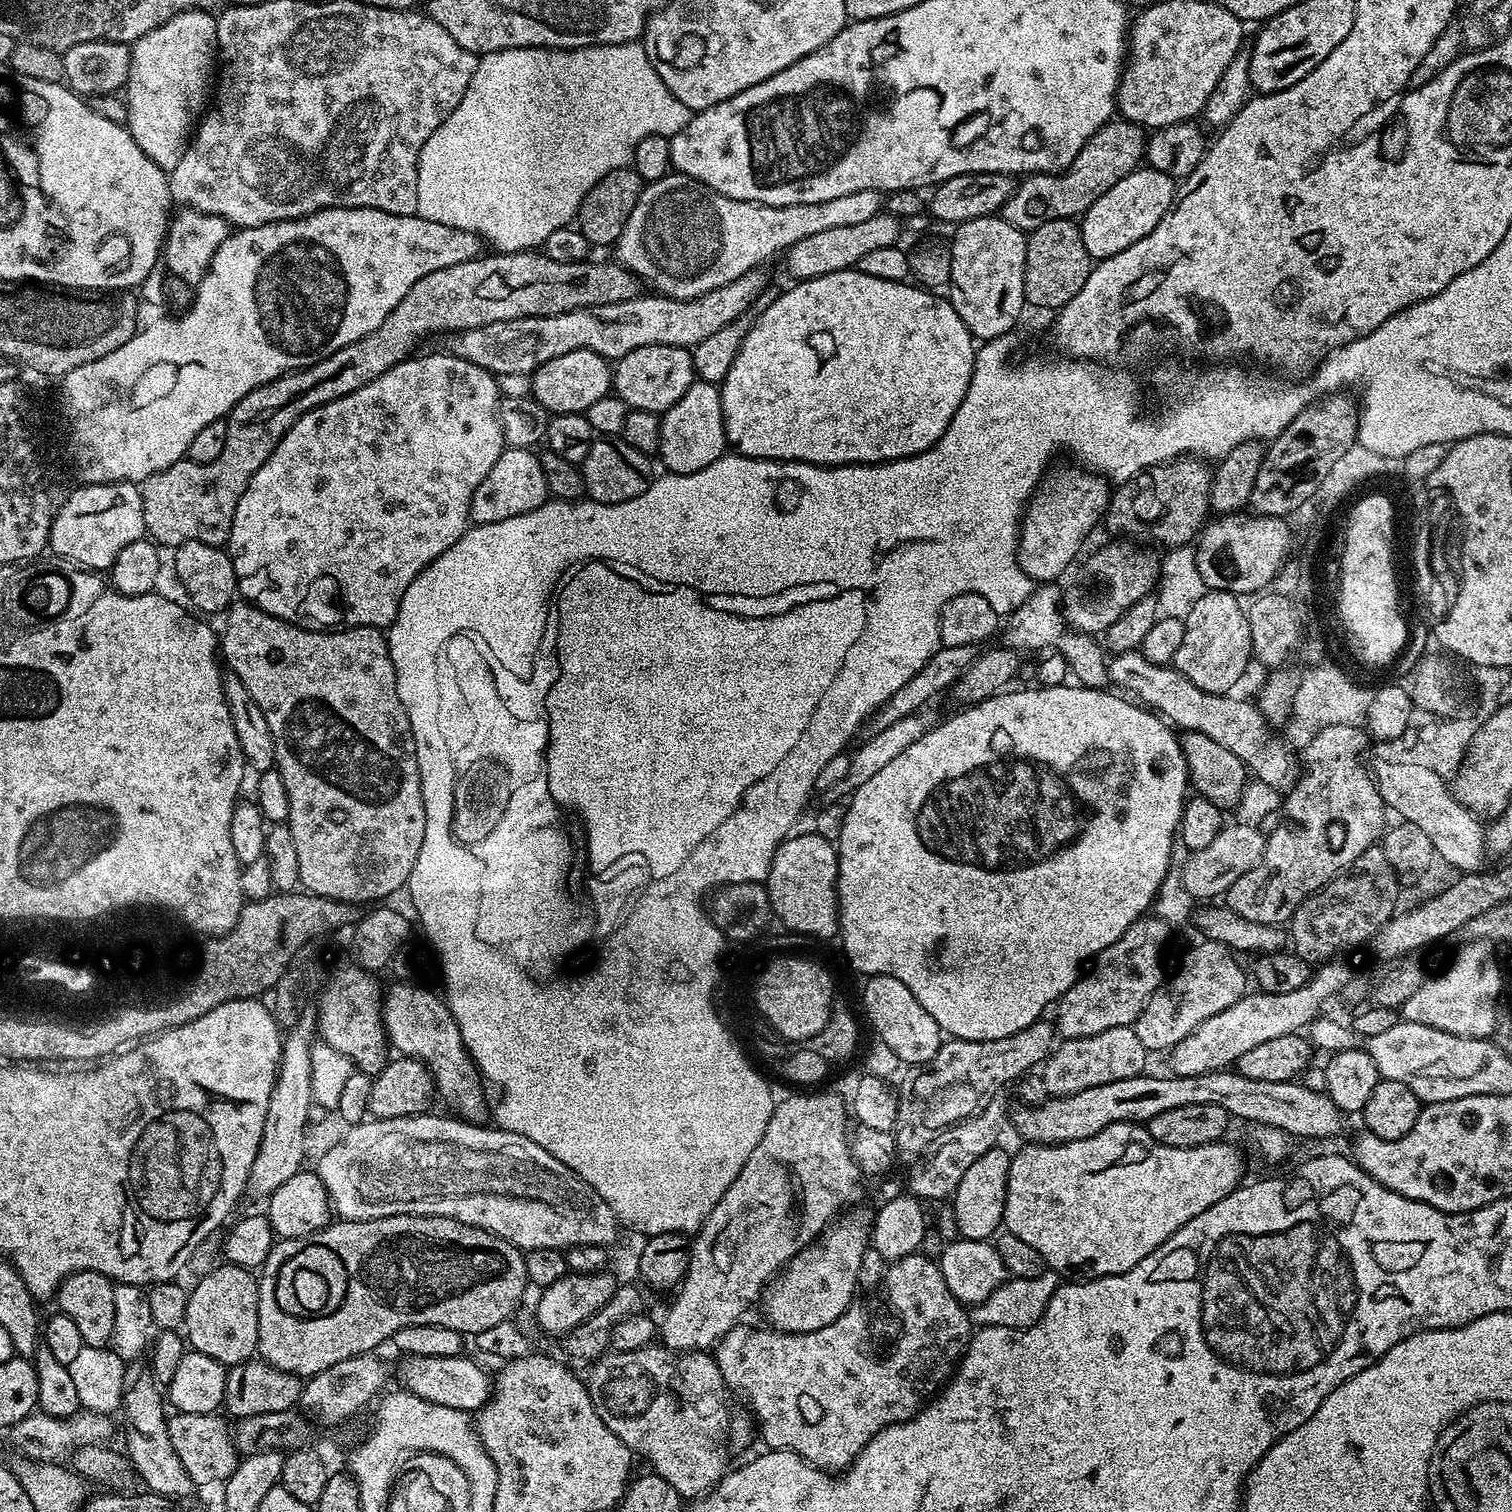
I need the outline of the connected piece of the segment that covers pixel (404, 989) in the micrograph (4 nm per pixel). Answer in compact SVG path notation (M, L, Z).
M394 983L398 984L392 984L389 988L387 985L382 996L387 1043L391 1047L393 1044L401 1057L412 1057L427 1065L435 1080L435 1091L439 1096L441 1094L459 1119L483 1121L483 1116L490 1112L490 1104L488 1108L488 1100L484 1097L486 1084L462 1042L458 1022L452 1017L447 1003L437 993L436 997L430 989L423 988L420 984Z

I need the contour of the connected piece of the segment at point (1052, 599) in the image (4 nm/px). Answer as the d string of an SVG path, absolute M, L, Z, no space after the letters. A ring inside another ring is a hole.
M1046 582L1039 585L1018 608L1011 613L1005 621L1003 643L1010 648L1021 652L1036 650L1038 648L1055 648L1067 659L1071 675L1081 687L1103 688L1109 683L1107 657L1103 645L1098 644L1099 639L1095 635L1083 635L1067 629L1068 626L1063 615L1063 593L1060 592L1057 583ZM1006 626L1006 628L1005 628ZM1098 641L1098 642L1097 642Z

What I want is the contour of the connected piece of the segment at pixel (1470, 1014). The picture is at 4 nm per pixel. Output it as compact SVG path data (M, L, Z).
M1481 940L1461 943L1444 974L1427 977L1400 1007L1405 1021L1420 1023L1466 1038L1488 1038L1493 1035L1500 1011L1498 996L1502 974L1492 959L1493 948Z

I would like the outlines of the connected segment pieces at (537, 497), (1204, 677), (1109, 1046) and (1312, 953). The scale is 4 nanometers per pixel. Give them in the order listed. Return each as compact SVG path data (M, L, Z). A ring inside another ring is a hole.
M505 447L498 462L491 467L490 474L486 474L478 490L474 490L474 498L470 502L470 520L476 526L506 522L506 518L518 518L530 510L538 510L538 506L545 504L549 496L539 455L531 448Z
M1208 590L1184 620L1182 646L1178 646L1174 666L1183 676L1190 678L1198 690L1231 693L1253 659L1248 613L1245 605L1236 600L1239 599L1233 593Z
M1114 1026L1114 1030L1090 1034L1090 1038L1064 1040L1053 1047L1051 1056L1042 1065L1046 1090L1049 1097L1073 1096L1078 1090L1090 1090L1090 1086L1106 1086L1106 1082L1134 1078L1143 1073L1147 1054L1132 1026Z
M1373 846L1350 865L1346 871L1333 878L1324 888L1307 896L1298 906L1290 921L1290 948L1297 956L1301 956L1309 966L1319 966L1329 960L1335 960L1347 948L1360 944L1364 939L1375 937L1383 924L1397 915L1396 903L1400 900L1402 885L1394 874L1394 866L1386 858L1383 847Z

